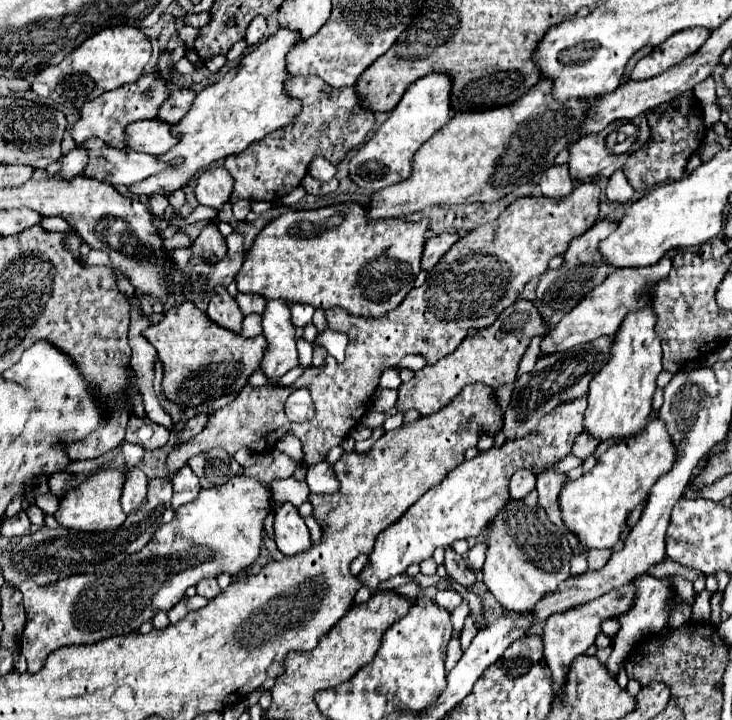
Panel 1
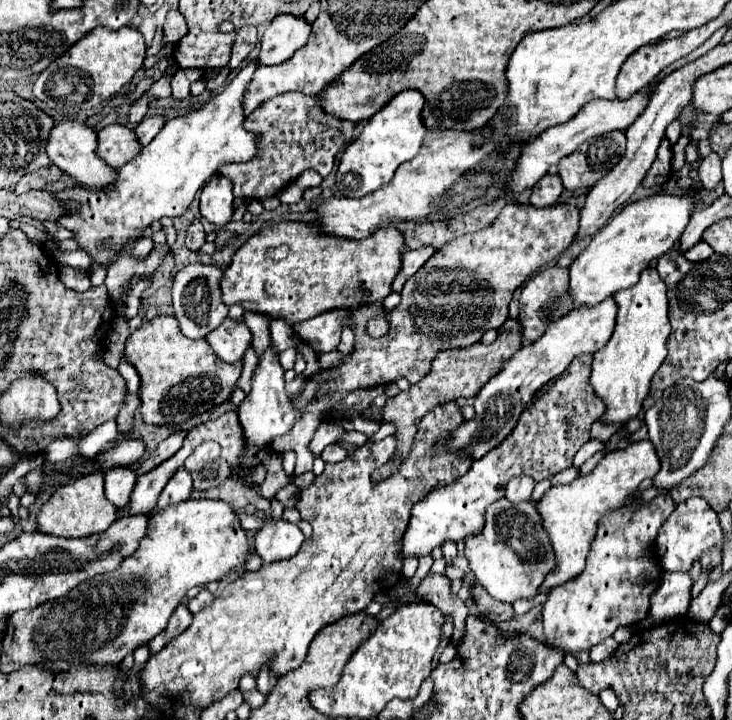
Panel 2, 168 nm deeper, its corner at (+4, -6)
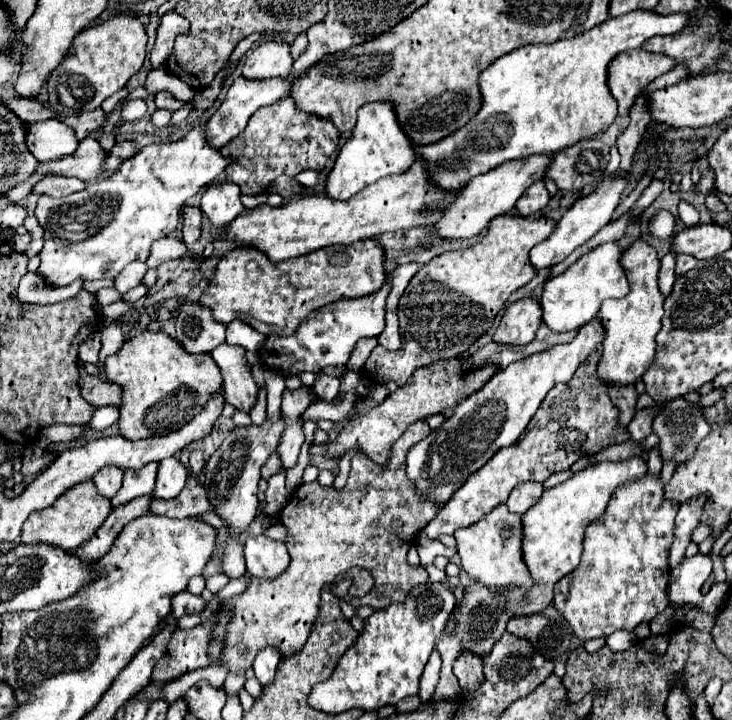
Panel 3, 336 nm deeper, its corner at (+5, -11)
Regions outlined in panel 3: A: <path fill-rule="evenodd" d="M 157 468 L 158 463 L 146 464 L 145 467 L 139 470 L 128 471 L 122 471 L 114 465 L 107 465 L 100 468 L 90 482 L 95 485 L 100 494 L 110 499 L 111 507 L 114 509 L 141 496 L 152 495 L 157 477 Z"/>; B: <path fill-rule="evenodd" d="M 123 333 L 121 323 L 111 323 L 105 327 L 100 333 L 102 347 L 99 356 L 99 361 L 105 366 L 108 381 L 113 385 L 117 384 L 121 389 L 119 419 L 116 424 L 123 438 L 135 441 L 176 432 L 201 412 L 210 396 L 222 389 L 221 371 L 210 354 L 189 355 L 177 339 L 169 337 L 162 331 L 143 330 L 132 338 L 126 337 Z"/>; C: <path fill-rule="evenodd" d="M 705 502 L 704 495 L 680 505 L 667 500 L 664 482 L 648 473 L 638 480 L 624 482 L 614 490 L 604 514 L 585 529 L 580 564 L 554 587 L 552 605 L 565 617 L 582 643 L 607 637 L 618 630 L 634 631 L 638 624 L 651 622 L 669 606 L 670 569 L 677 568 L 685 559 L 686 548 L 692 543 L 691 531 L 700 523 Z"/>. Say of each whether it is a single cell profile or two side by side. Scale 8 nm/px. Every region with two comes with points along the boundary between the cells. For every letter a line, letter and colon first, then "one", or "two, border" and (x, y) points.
A: two, border (124, 471), (120, 486), (116, 493), (109, 498)
B: two, border (127, 337), (120, 347), (109, 355), (104, 362)
C: two, border (680, 505), (673, 522), (673, 539), (668, 552), (670, 568)

